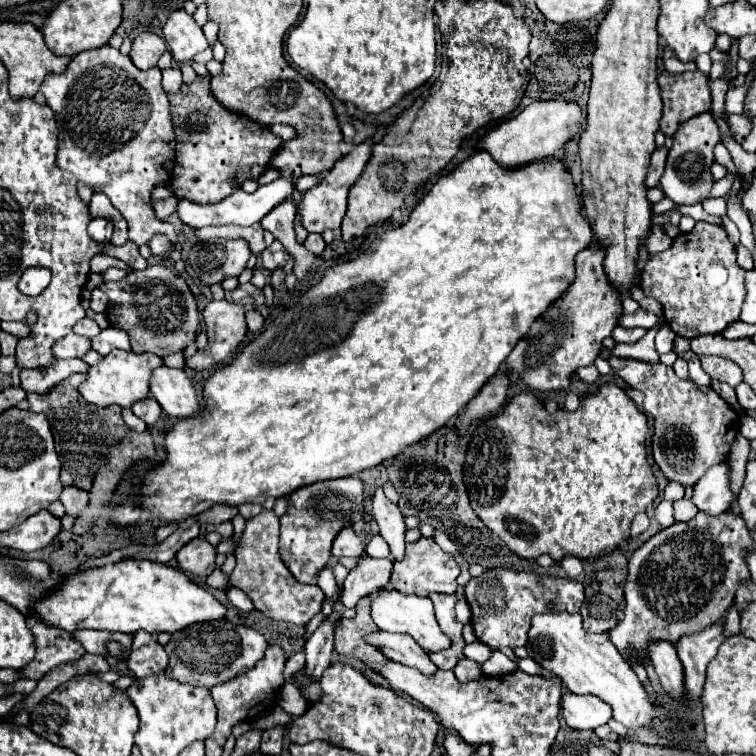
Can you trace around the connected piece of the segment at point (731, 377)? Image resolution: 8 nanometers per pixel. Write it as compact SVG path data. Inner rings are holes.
M702 357L700 361L702 361L704 371L712 379L724 381L730 387L736 387L742 381L742 369L730 359L724 359L724 357Z

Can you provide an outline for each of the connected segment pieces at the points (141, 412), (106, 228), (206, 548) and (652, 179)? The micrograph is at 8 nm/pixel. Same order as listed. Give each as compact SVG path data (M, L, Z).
M150 395L144 397L142 401L136 401L136 403L132 405L132 411L134 411L136 417L144 419L146 425L154 425L154 423L160 419L160 415L162 415L160 405L158 405Z
M96 217L88 225L88 233L94 241L110 241L112 237L112 221L104 217Z
M196 537L176 553L176 563L182 571L206 579L216 569L216 549L204 537Z
M656 149L652 153L652 161L650 161L650 169L648 169L648 177L646 177L646 187L656 187L662 173L664 173L664 163L666 163L666 149Z

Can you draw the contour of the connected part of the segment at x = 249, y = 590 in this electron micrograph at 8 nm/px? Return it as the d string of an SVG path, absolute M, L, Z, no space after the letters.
M266 509L246 521L240 547L236 549L236 567L230 575L230 583L232 587L242 589L252 599L254 607L264 615L280 617L282 621L294 625L306 625L322 609L324 593L316 585L302 585L294 581L278 553L278 529L278 517Z

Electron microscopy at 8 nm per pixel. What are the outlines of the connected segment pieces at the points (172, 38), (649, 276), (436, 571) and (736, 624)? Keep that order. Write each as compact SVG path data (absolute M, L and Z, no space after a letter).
M184 9L172 11L168 15L168 21L164 23L162 31L164 31L164 41L168 43L170 53L178 63L192 61L192 57L196 53L200 53L208 47L202 27Z
M698 221L690 233L680 233L668 251L652 255L642 271L642 289L662 303L668 327L684 339L718 335L740 315L744 303L744 269L736 263L736 247L722 225Z
M422 537L418 543L406 545L406 555L402 561L394 561L392 571L392 587L402 593L414 593L414 595L430 595L430 593L454 593L456 591L456 577L460 575L460 567L454 561L452 555L444 553L434 539Z
M734 607L728 609L728 613L726 613L726 625L724 627L726 627L726 635L728 637L740 633L740 613L738 613L738 609L734 609Z

